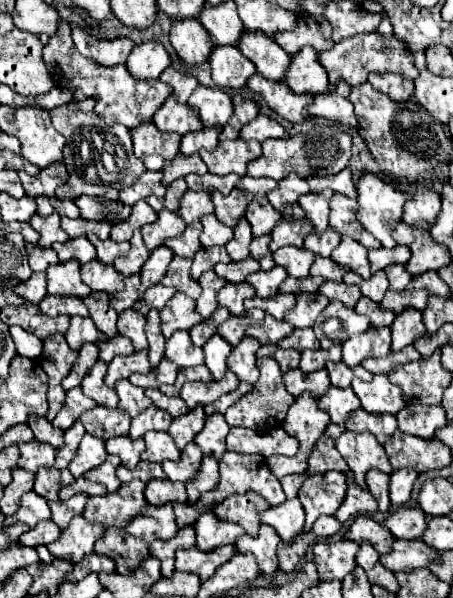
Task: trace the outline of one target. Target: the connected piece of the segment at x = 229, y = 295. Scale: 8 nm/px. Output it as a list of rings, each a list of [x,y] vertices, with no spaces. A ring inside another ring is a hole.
[[[227,283],[219,293],[217,293],[217,301],[219,305],[227,307],[231,315],[243,315],[245,307],[243,301],[245,299],[253,299],[255,297],[255,289],[251,289],[249,283]]]

